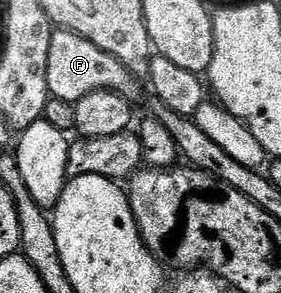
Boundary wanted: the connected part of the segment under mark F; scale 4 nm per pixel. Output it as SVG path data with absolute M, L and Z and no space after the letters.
M61 28L54 30L52 44L48 48L48 88L50 97L59 98L68 103L76 103L84 96L101 90L115 90L125 98L137 99L139 79L116 60L116 56L108 56L104 48L96 48L92 40L84 40L84 36L74 34L71 30Z

